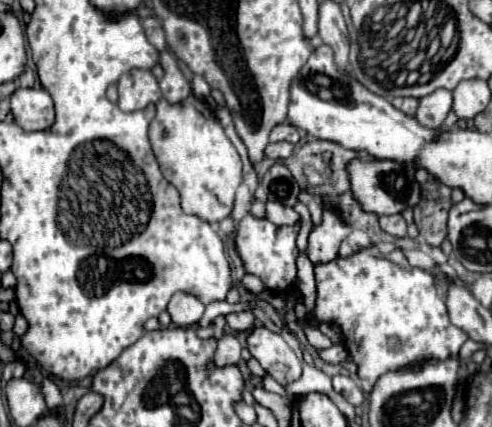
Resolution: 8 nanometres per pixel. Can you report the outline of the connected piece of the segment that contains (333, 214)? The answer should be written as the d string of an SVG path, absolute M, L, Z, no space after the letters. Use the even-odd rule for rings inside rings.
M323 208L323 220L321 224L313 226L309 234L309 258L311 262L331 262L339 254L341 242L351 234L351 226L343 222L343 216L339 210Z

